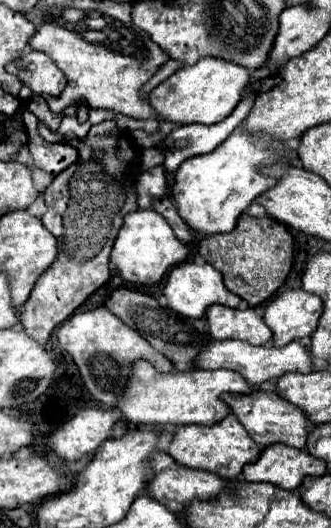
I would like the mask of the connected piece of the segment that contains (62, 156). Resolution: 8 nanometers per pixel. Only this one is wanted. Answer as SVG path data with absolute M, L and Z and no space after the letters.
M29 110L23 112L23 122L29 134L27 146L31 150L35 168L41 168L51 176L57 176L59 172L63 172L67 166L71 166L77 160L77 150L71 148L69 144L51 144L39 138L39 132L37 132L39 120Z

